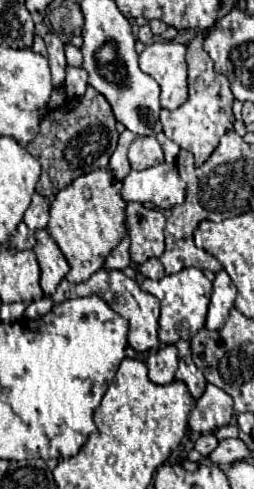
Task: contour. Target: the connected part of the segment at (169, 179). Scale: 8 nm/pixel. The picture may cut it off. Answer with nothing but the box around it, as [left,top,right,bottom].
[120,163,186,209]

